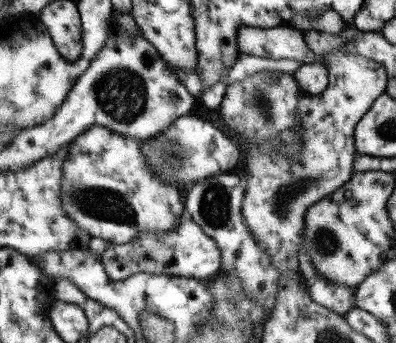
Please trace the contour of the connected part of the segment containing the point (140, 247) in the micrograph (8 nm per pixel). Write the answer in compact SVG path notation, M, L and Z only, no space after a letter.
M184 214L181 223L173 227L173 231L165 233L141 233L135 241L121 243L109 242L107 249L100 256L105 272L112 281L123 281L137 273L153 275L182 276L199 281L213 278L221 273L221 250L217 242Z

